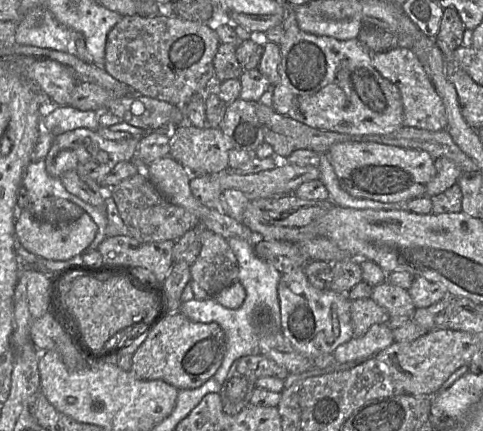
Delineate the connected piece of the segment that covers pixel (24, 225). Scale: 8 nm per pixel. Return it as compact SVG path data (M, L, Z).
M28 208L18 210L16 221L16 238L18 244L39 257L66 261L83 254L93 242L98 226L91 216L84 212L80 218L72 222L51 224L36 219Z

